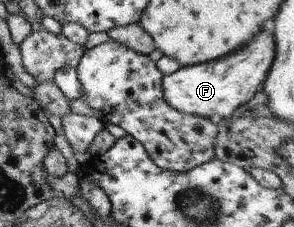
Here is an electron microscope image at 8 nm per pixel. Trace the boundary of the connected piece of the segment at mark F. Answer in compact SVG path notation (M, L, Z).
M261 29L249 45L225 55L225 59L213 59L209 63L182 67L172 75L166 75L162 82L163 97L169 107L179 113L209 117L212 120L227 119L239 105L245 105L262 88L267 71L273 63L275 45L273 33Z

